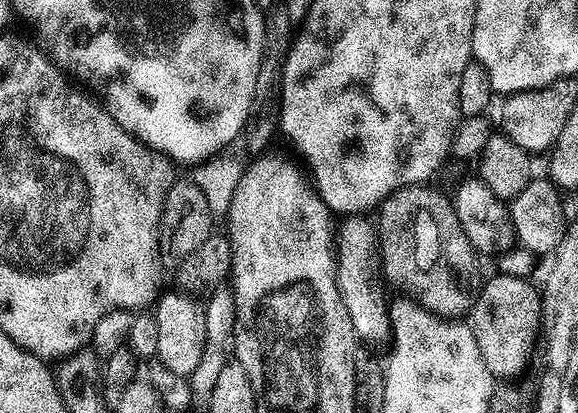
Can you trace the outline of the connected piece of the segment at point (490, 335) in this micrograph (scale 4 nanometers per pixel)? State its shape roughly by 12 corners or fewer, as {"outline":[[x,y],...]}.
{"outline":[[502,273],[476,303],[480,349],[495,378],[536,357],[542,294]]}

